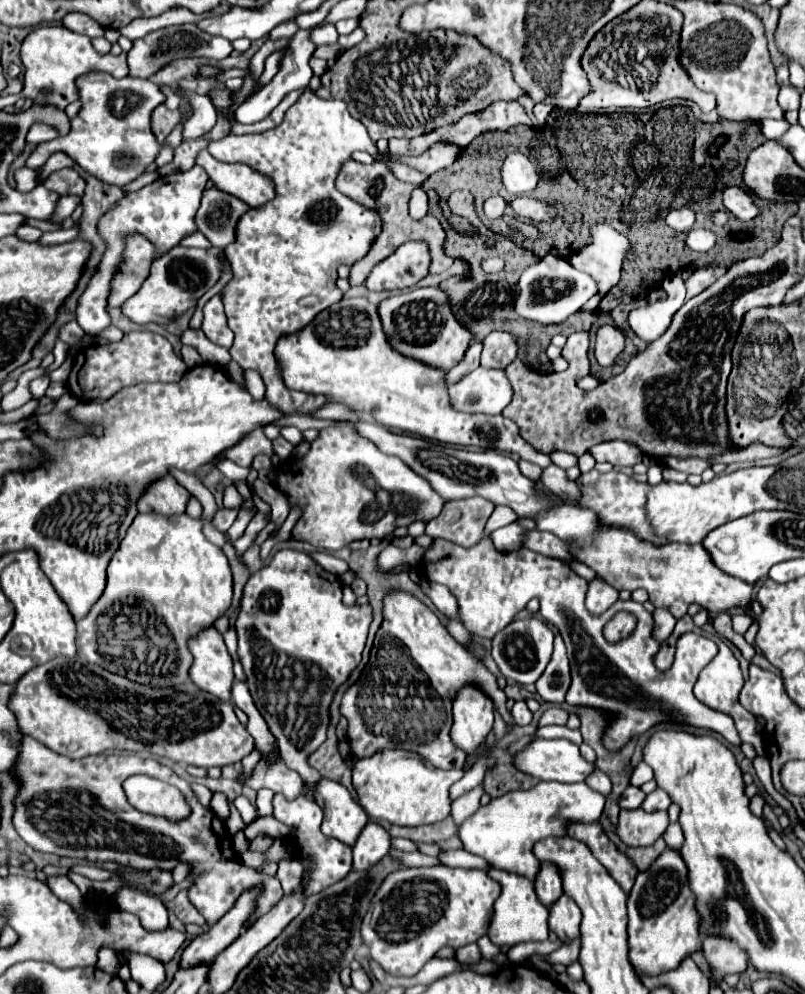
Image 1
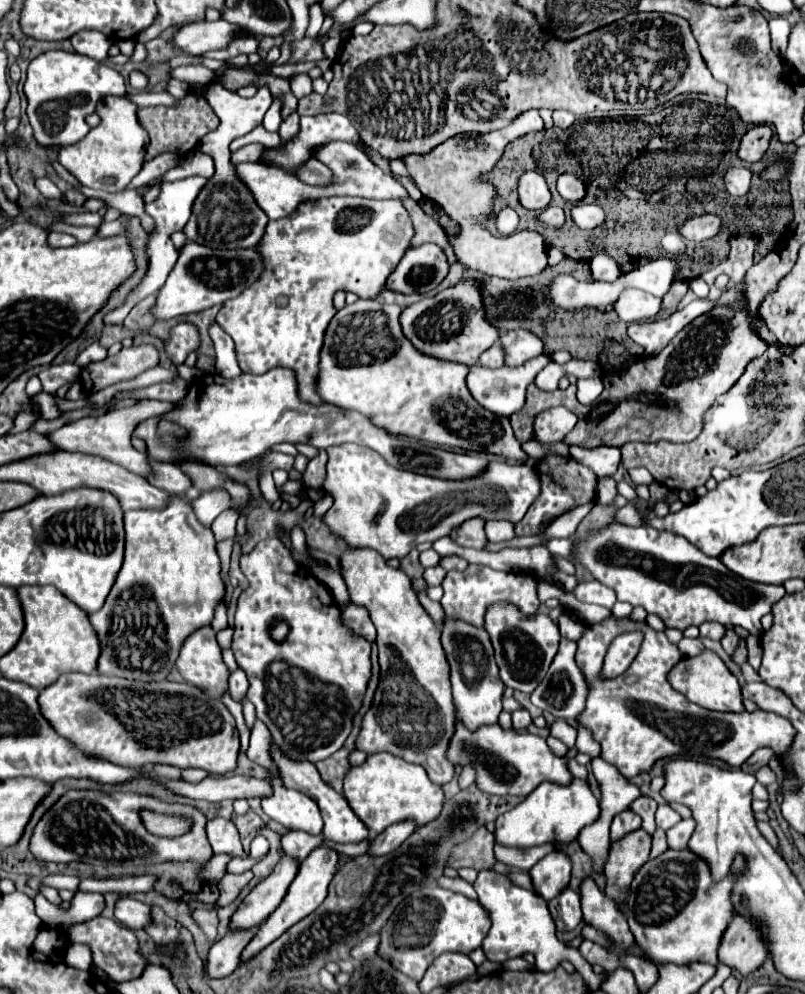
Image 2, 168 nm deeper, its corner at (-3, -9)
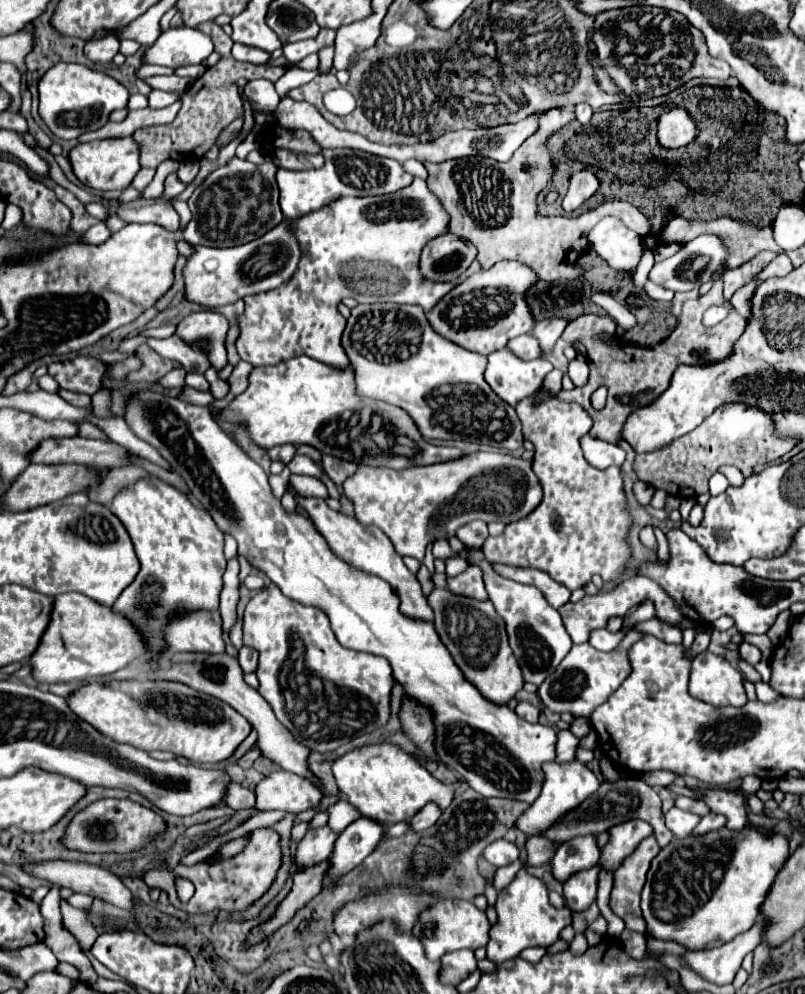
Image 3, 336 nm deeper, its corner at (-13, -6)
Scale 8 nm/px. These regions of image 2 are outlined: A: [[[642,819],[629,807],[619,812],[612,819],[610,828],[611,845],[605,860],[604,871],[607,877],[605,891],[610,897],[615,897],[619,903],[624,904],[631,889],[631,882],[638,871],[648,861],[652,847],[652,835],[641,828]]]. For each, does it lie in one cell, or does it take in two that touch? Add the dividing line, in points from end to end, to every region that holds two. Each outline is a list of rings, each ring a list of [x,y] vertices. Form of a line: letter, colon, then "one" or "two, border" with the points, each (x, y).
A: two, border (640, 827), (628, 831), (621, 837), (611, 841)

